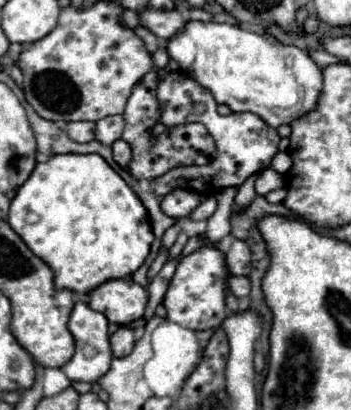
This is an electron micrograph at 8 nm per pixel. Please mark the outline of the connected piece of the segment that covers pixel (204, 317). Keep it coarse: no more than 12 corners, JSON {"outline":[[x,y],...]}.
{"outline":[[225,255],[183,257],[163,297],[167,319],[195,331],[225,319]]}

